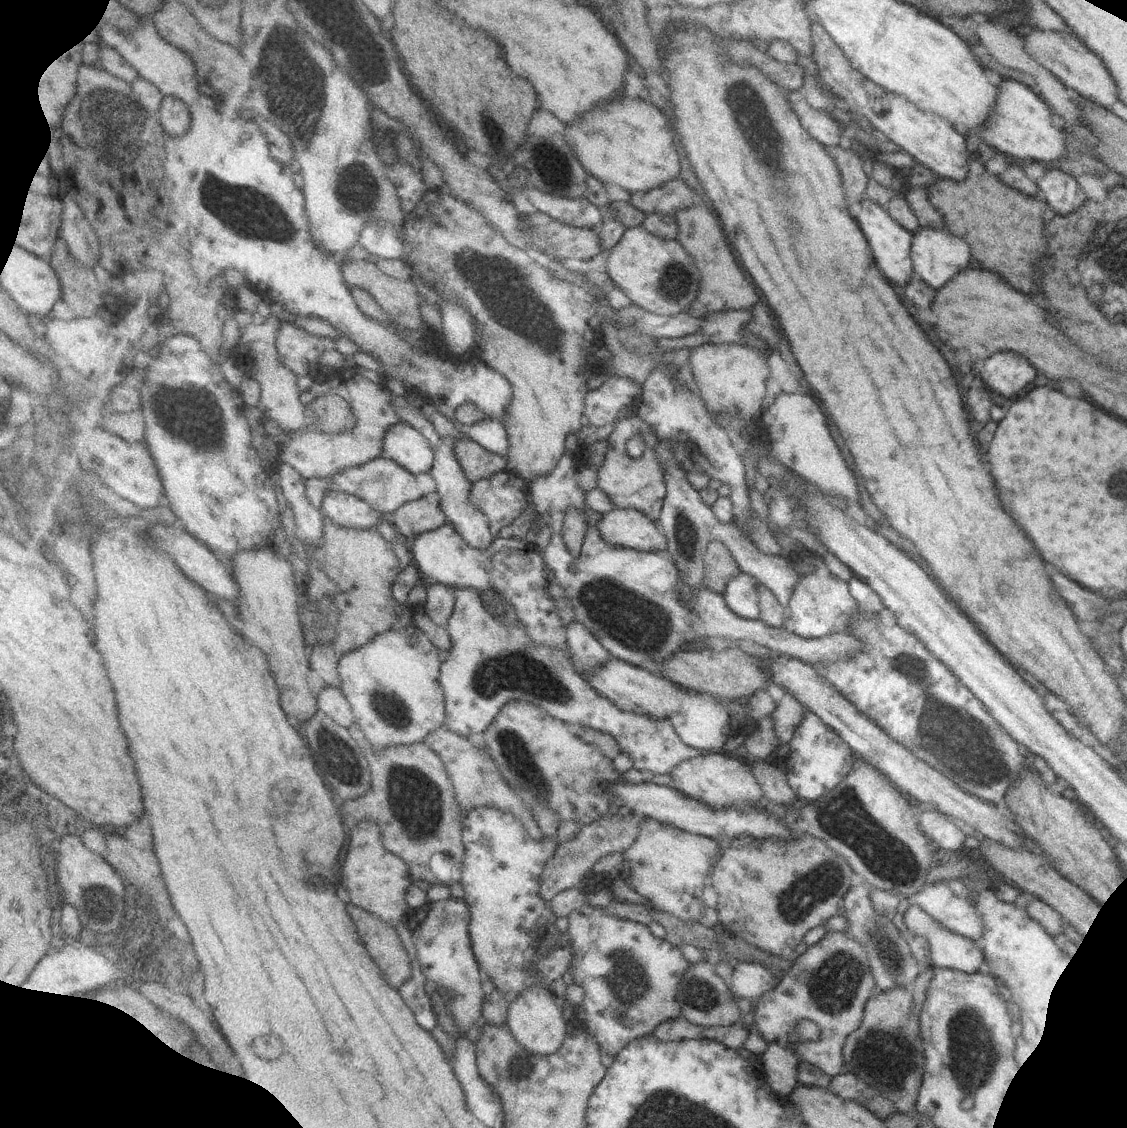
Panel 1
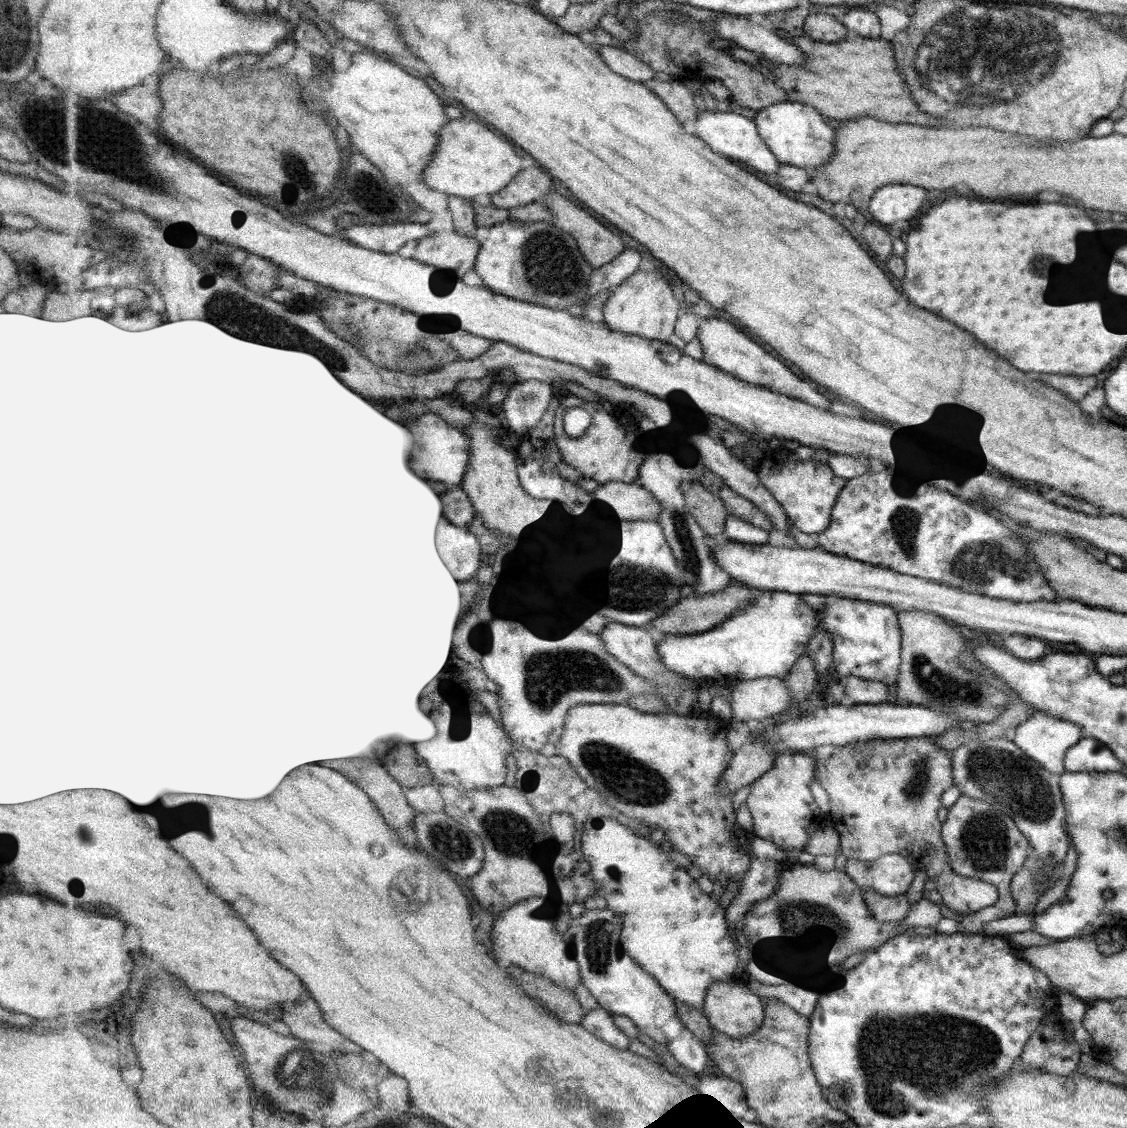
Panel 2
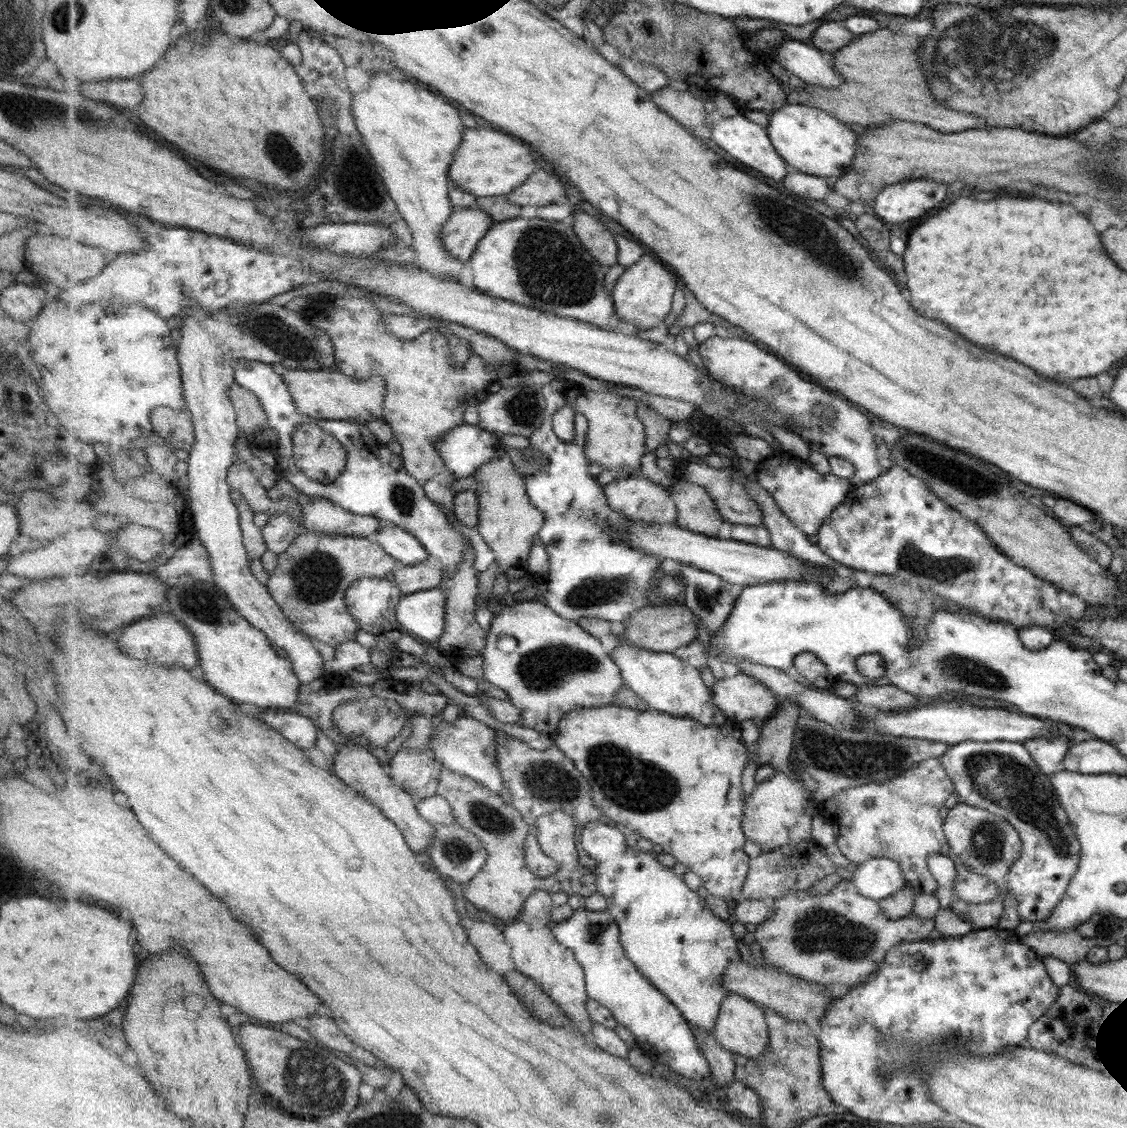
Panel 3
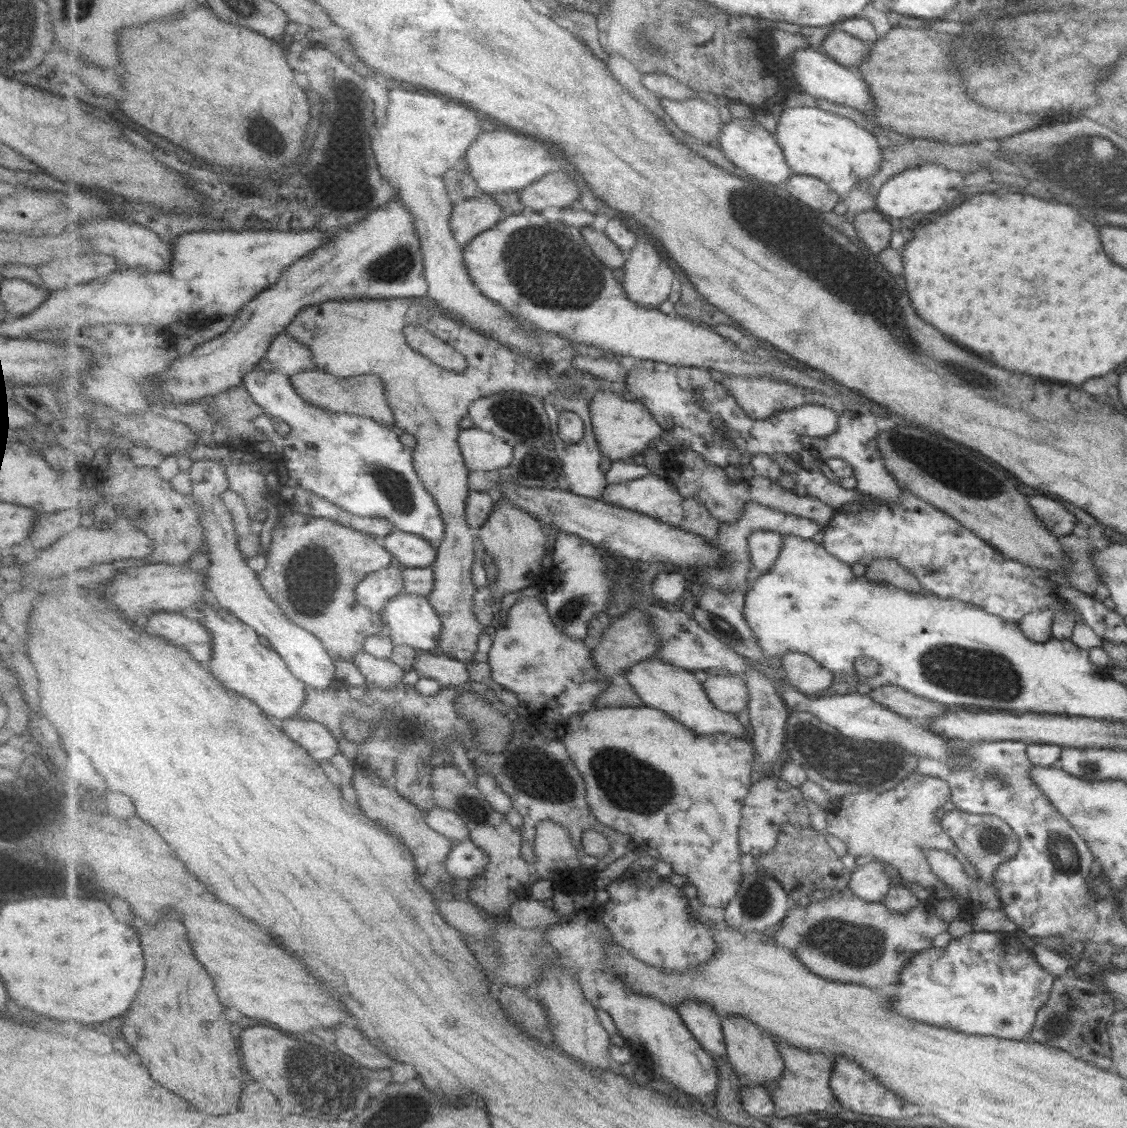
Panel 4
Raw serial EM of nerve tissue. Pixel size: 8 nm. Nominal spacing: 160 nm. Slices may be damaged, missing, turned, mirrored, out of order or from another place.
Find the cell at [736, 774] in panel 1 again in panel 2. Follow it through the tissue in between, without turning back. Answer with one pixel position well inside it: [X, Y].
[759, 699]

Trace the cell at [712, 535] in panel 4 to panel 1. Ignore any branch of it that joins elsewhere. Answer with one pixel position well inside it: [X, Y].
[722, 567]

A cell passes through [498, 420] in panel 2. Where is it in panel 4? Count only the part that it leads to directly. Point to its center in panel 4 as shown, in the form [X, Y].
[514, 537]

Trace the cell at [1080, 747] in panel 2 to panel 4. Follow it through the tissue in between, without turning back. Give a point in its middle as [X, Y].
[1092, 764]

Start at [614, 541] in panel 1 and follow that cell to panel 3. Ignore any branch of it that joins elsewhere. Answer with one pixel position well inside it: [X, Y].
[637, 499]

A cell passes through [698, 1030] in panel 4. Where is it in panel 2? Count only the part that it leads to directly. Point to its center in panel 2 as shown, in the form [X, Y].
[671, 928]

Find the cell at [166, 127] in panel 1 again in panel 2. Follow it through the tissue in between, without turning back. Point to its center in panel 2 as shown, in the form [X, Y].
[24, 307]

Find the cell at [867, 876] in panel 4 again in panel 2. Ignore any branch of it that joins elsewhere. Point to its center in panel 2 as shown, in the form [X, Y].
[891, 874]

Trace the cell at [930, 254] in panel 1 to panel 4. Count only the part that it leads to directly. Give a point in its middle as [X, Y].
[817, 143]

